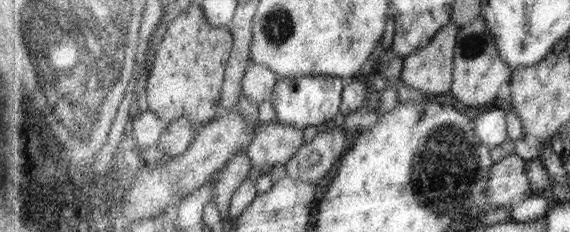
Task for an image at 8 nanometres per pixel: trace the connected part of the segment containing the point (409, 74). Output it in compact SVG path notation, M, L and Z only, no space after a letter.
M452 20L443 27L432 41L417 52L404 59L404 67L400 79L406 86L421 93L423 97L434 97L452 90L454 83L454 58L458 44L460 26Z

